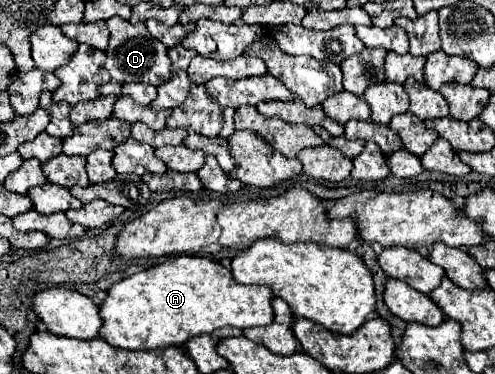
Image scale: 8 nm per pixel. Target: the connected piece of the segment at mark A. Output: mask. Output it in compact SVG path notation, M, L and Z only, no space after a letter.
M180 255L114 283L100 303L102 327L98 337L112 347L132 351L180 347L194 335L212 333L226 325L248 329L272 323L270 301L270 287L240 285L234 281L230 269L218 261Z

